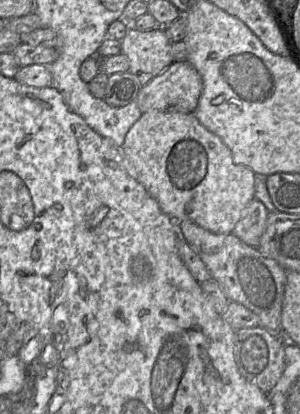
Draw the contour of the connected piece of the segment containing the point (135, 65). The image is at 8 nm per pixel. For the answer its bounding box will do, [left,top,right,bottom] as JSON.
[121,26,174,86]

